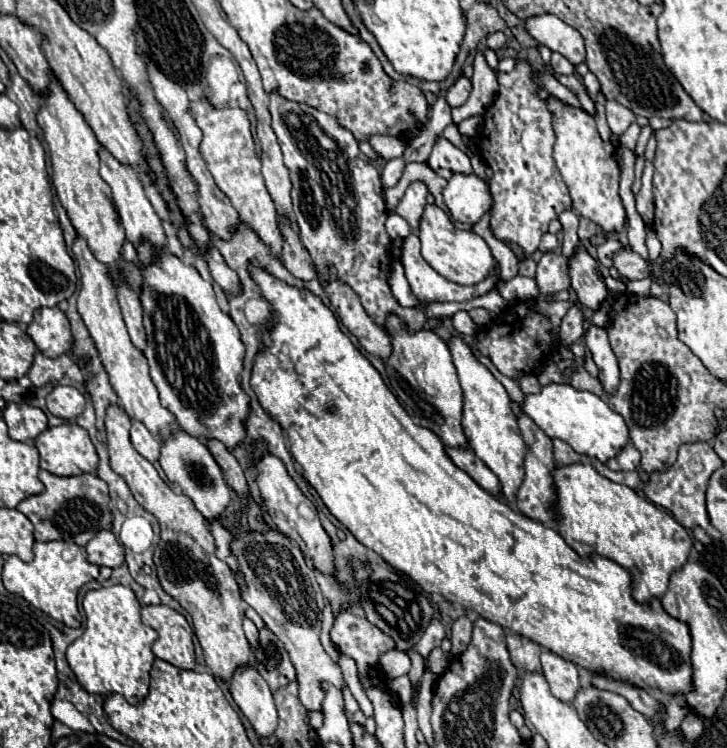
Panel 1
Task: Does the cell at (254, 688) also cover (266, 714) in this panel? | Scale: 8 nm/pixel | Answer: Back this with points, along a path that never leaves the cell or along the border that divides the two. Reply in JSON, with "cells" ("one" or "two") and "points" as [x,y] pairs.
{"cells":"one","points":[[260,701]]}

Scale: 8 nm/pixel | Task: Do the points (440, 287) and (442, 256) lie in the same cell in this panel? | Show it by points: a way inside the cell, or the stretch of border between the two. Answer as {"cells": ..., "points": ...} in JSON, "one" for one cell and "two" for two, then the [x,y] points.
{"cells":"two","points":[[417,231],[420,240],[421,256],[423,256],[425,262],[435,272],[438,272],[451,282],[462,285],[478,284],[496,268],[497,264]]}

